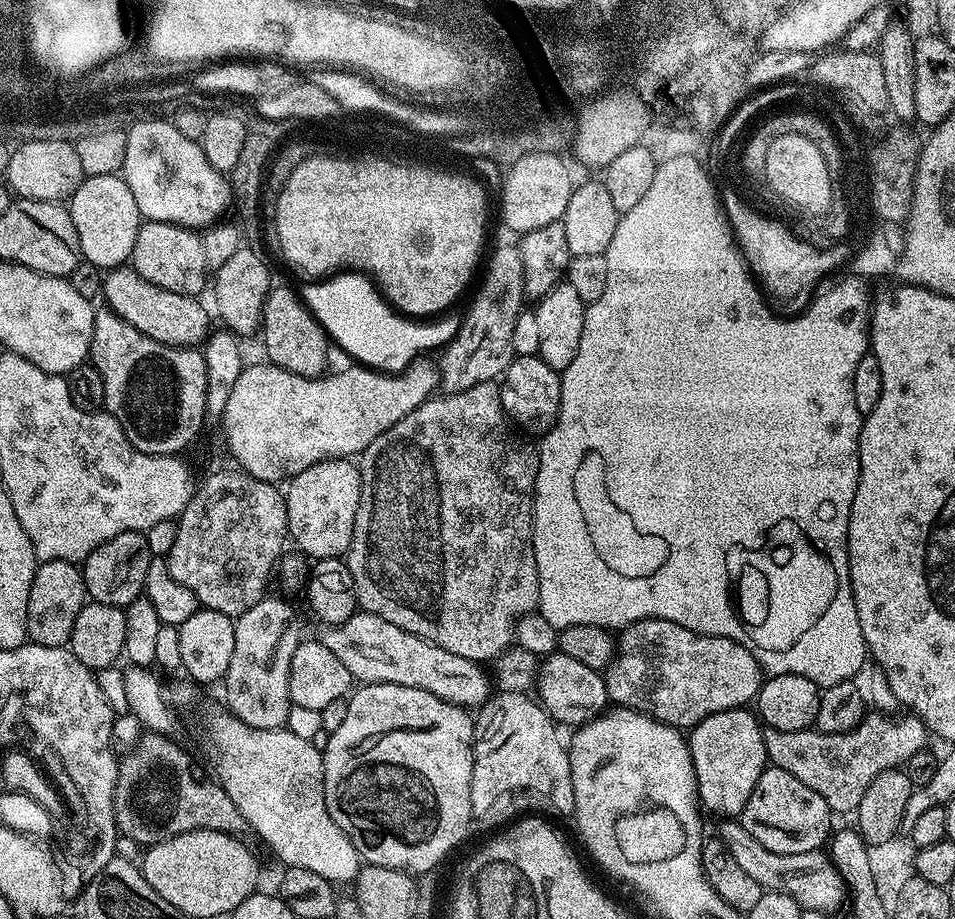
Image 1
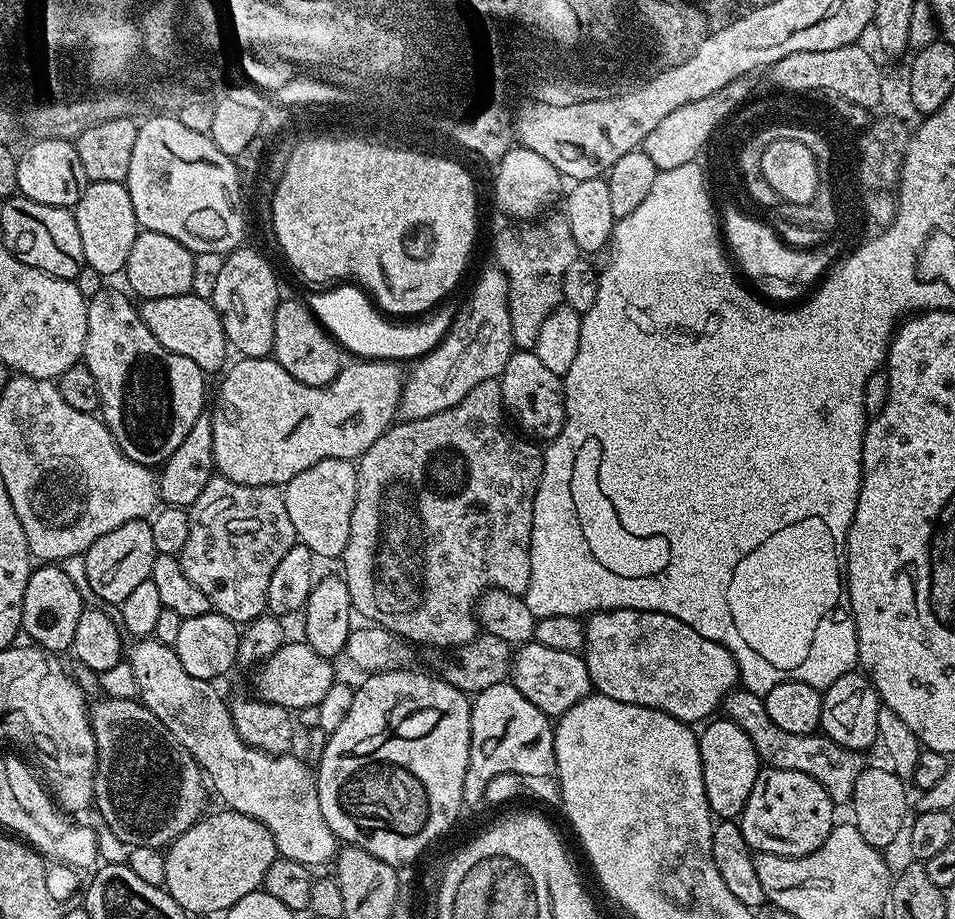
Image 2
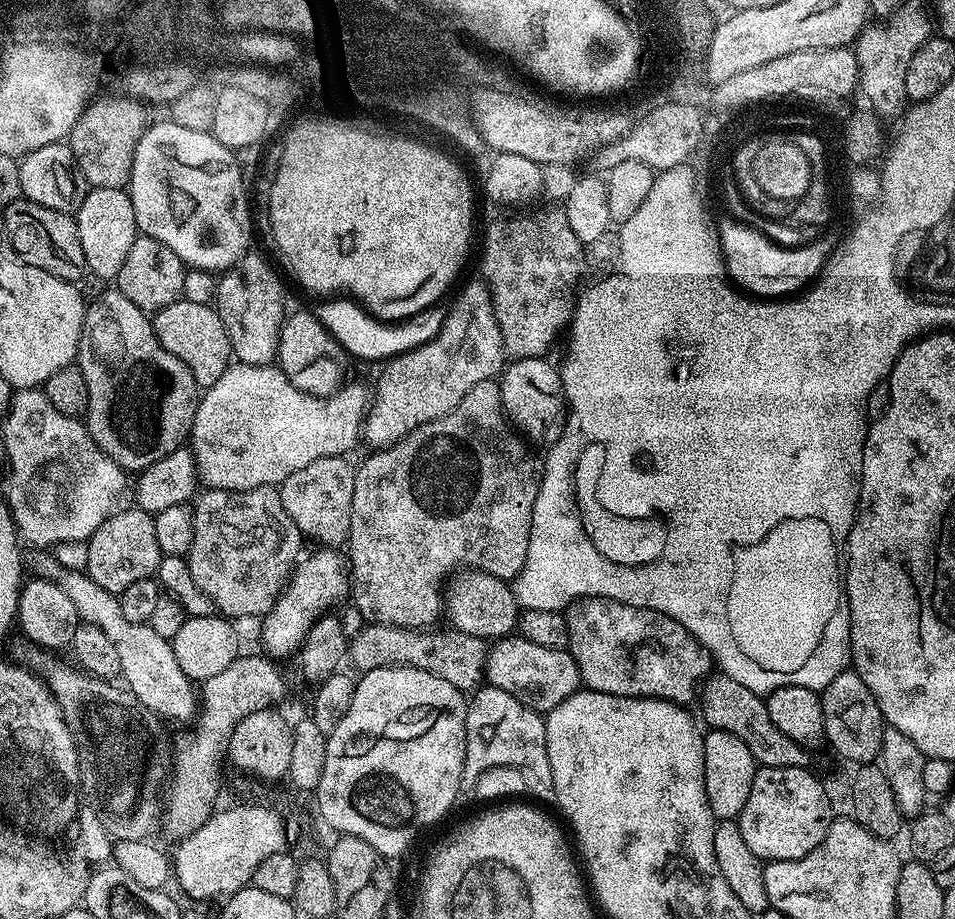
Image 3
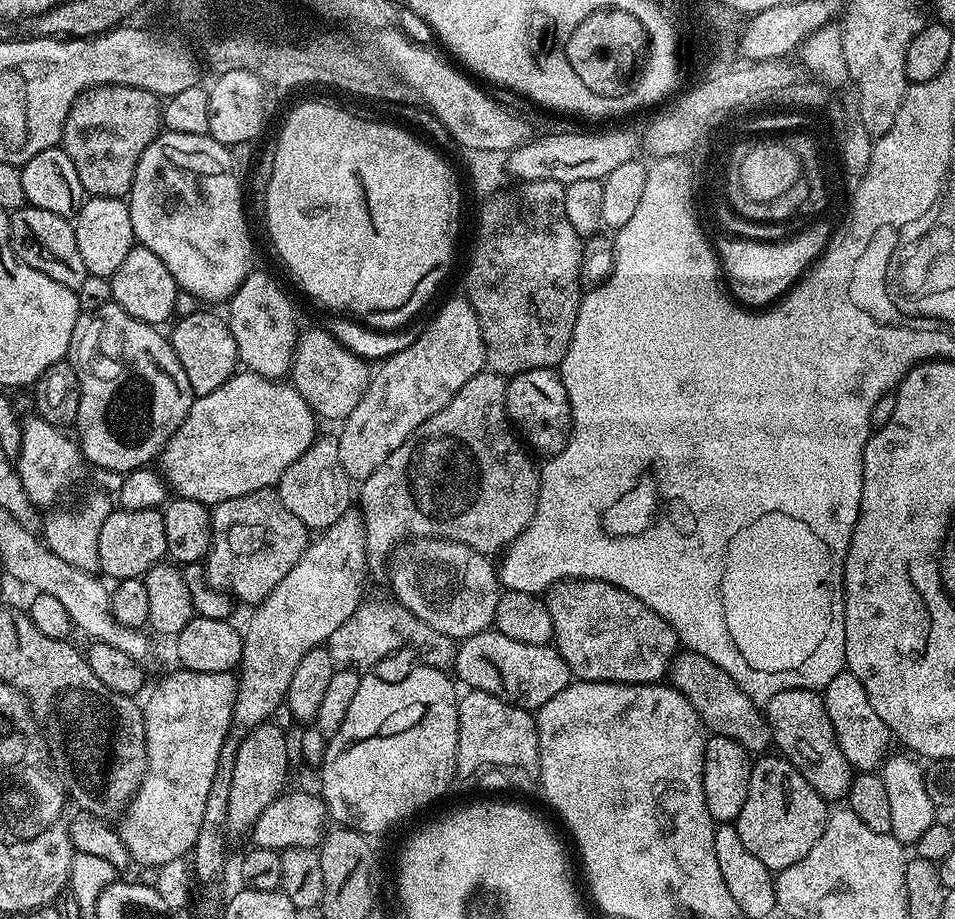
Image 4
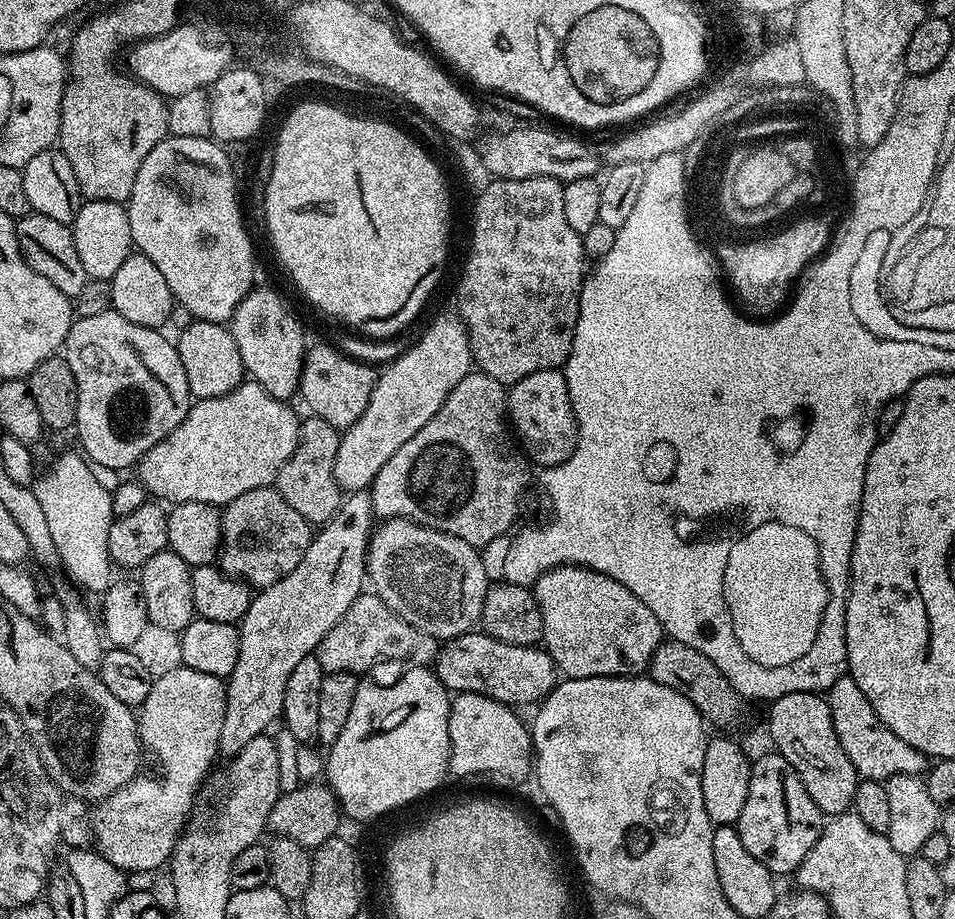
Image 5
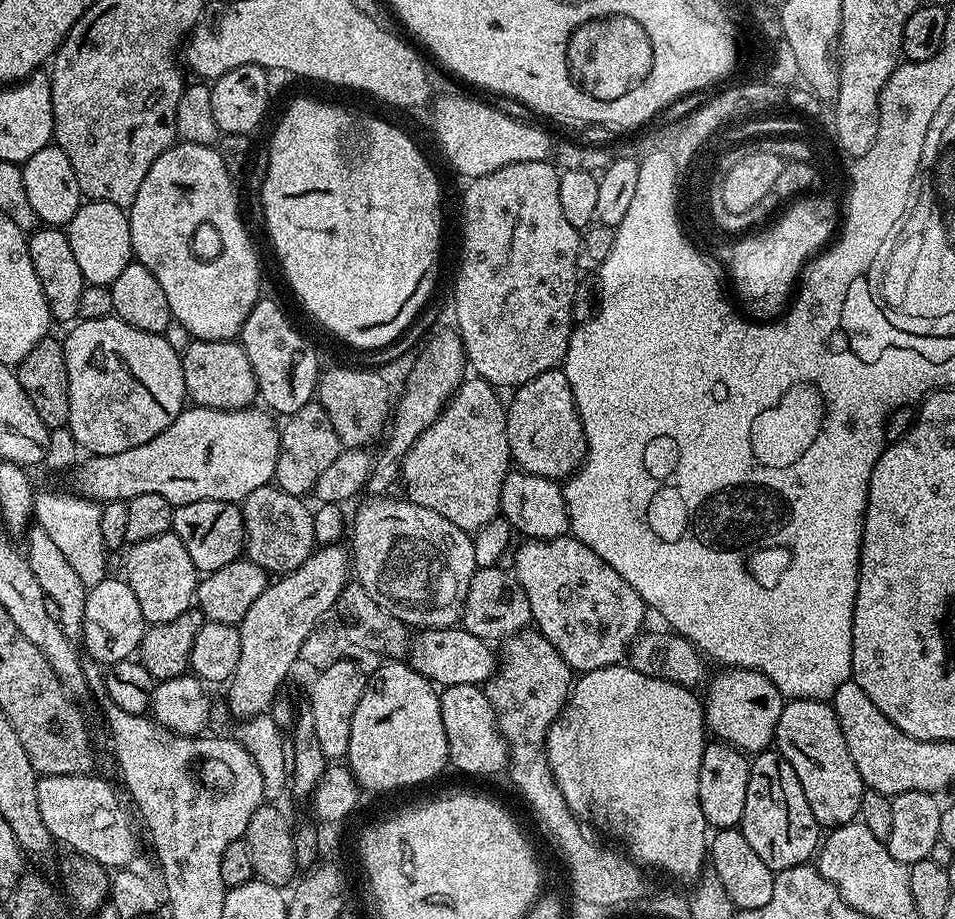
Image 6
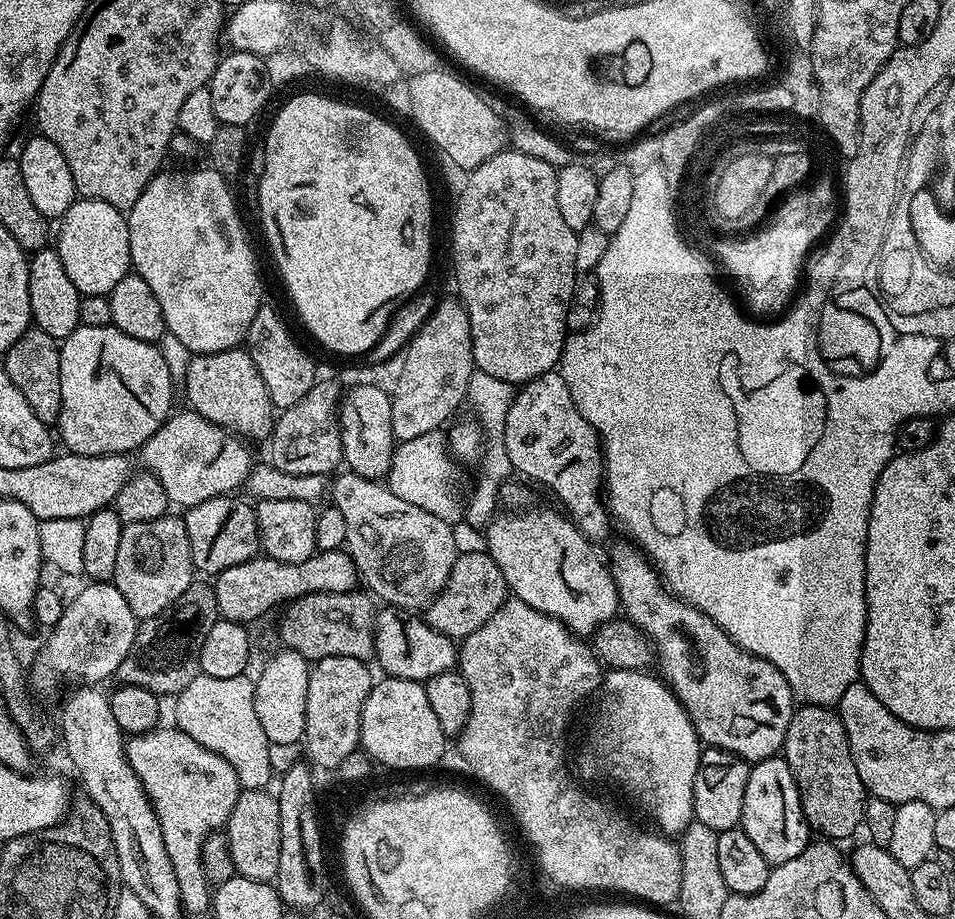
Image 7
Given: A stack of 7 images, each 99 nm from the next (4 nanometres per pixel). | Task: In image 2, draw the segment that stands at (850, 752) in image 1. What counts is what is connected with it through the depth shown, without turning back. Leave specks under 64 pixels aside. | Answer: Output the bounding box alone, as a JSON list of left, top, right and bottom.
[722,686,866,805]

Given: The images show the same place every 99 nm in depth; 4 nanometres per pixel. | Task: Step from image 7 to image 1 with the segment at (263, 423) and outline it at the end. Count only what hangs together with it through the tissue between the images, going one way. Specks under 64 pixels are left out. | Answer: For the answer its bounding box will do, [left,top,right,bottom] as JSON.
[102,266,210,348]

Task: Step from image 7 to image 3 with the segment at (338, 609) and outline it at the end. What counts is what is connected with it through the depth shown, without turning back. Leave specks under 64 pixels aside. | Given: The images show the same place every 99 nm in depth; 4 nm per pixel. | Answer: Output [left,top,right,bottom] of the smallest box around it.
[347,624,485,690]

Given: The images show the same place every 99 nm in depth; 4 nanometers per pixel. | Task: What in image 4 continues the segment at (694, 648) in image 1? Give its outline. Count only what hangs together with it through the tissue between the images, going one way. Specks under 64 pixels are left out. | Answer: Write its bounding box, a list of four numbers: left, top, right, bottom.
[546,580,678,684]

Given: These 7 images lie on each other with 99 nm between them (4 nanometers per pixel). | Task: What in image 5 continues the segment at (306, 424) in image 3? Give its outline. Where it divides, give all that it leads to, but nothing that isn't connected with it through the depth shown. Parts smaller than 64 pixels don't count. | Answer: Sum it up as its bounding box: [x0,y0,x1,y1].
[134,382,301,506]

